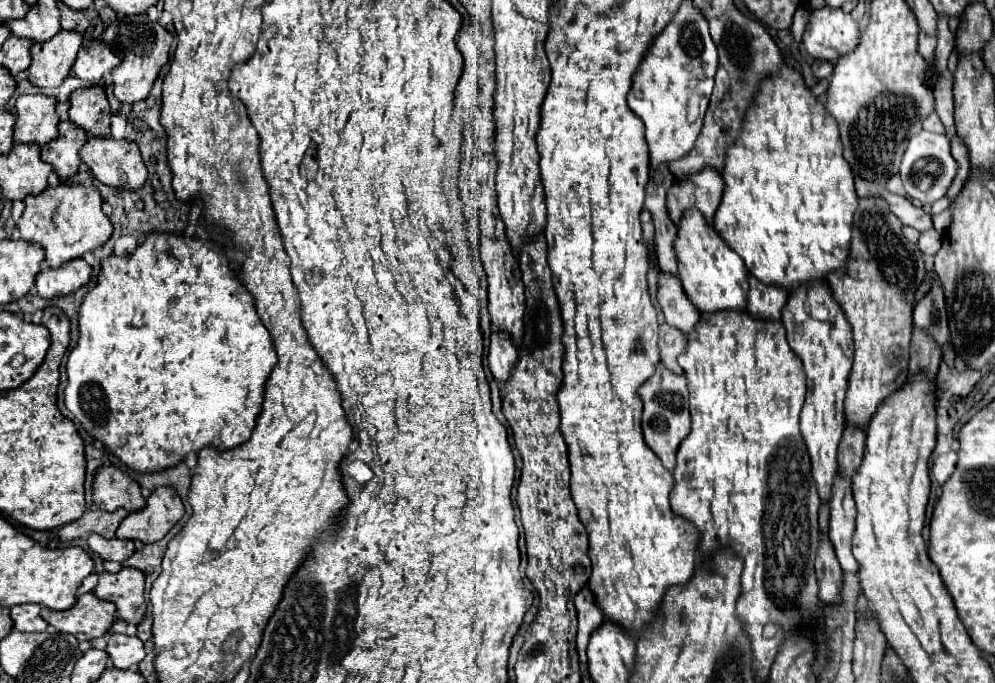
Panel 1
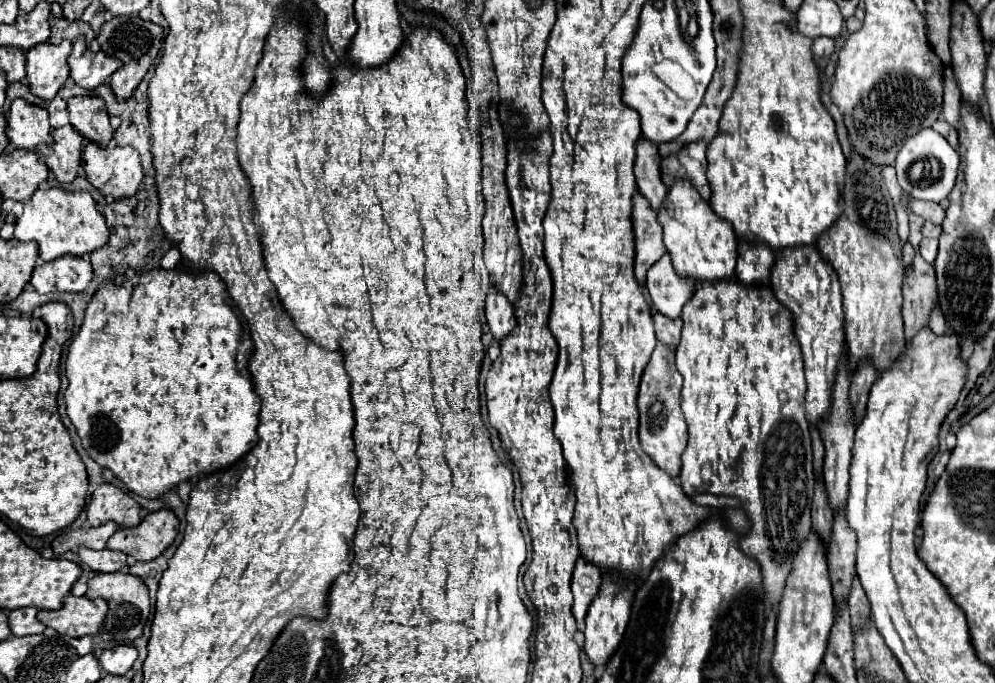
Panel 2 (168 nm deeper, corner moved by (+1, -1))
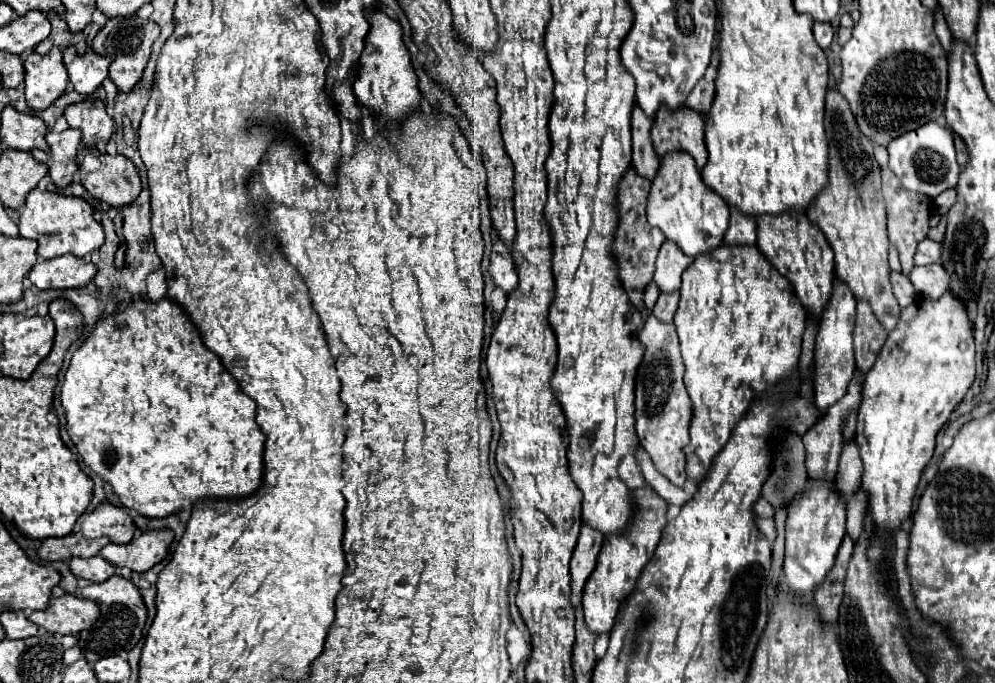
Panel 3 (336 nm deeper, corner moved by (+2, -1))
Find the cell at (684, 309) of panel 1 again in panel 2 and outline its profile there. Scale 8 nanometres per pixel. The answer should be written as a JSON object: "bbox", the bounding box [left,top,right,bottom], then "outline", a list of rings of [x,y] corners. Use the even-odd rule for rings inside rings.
{"bbox":[647,253,693,317],"outline":[[[665,253],[647,273],[647,289],[653,305],[667,317],[679,317],[683,305],[693,295],[693,281],[681,281],[673,269],[669,253]]]}

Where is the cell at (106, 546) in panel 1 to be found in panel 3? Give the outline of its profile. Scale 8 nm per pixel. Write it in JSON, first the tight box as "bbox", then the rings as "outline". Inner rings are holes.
{"bbox":[70,555,116,583],"outline":[[[100,555],[90,557],[90,559],[74,557],[70,561],[70,569],[76,577],[84,577],[84,579],[90,579],[90,581],[96,581],[96,583],[106,581],[108,577],[112,577],[116,573],[116,567]]]}

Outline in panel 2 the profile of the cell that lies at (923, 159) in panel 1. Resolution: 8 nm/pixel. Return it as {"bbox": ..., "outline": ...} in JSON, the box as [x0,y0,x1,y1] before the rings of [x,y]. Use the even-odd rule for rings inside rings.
{"bbox":[895,129,959,203],"outline":[[[921,129],[899,149],[897,159],[895,159],[895,169],[897,169],[899,185],[905,193],[909,193],[915,199],[939,203],[941,199],[949,195],[949,191],[955,185],[955,177],[959,169],[959,155],[941,133],[937,133],[935,129]]]}

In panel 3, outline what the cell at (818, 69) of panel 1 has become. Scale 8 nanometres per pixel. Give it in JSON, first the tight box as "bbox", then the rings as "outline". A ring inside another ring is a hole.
{"bbox":[814,23,834,49],"outline":[[[814,23],[814,39],[816,39],[816,43],[818,43],[822,49],[828,49],[828,47],[830,47],[830,43],[832,43],[832,35],[834,35],[832,25]]]}

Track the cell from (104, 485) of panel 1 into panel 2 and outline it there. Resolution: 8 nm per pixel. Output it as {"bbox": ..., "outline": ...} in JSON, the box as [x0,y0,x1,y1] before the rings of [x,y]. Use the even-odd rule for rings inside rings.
{"bbox":[87,483,141,527],"outline":[[[103,483],[91,495],[87,509],[87,521],[91,527],[115,521],[119,527],[135,527],[141,523],[141,507],[127,493],[117,489],[111,483]]]}

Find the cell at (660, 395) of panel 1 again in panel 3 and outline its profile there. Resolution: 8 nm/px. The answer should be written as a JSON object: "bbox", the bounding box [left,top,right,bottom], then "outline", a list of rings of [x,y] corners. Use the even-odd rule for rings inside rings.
{"bbox":[636,317,692,487],"outline":[[[648,317],[646,325],[640,333],[640,341],[646,345],[646,353],[644,359],[640,363],[638,369],[638,377],[636,377],[636,431],[638,431],[638,439],[640,445],[646,449],[646,453],[650,455],[654,467],[666,477],[670,479],[674,485],[682,487],[686,483],[686,471],[684,471],[684,453],[682,449],[688,445],[688,423],[692,417],[692,403],[688,401],[688,391],[684,387],[682,375],[684,375],[684,365],[680,361],[680,349],[678,349],[678,337],[676,337],[676,327],[674,325],[664,325],[660,321],[656,321],[656,317]]]}

